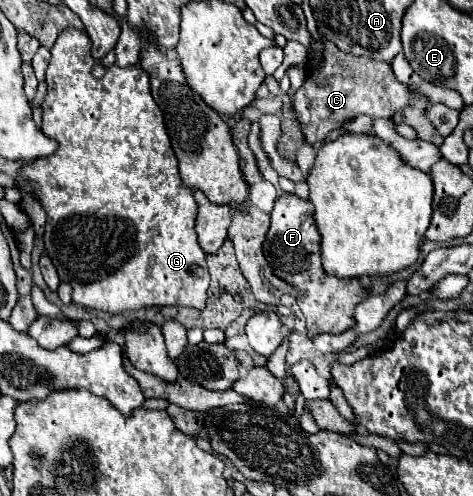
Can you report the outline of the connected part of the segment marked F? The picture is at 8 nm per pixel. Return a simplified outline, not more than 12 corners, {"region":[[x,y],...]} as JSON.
{"region":[[274,202],[264,252],[300,292],[308,336],[342,334],[368,294],[318,272],[314,206]]}

